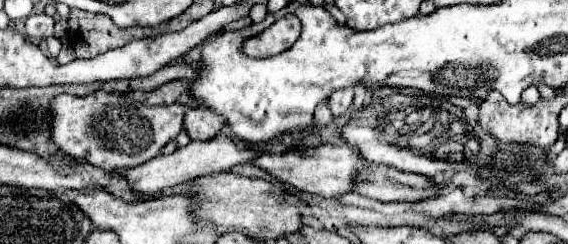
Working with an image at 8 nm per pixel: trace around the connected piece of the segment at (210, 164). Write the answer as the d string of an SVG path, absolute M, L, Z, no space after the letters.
M217 134L217 136L213 136L211 140L205 140L205 142L189 142L185 148L179 148L171 156L161 154L155 160L149 160L147 164L141 164L139 168L133 168L131 172L123 172L123 176L127 176L127 180L131 180L131 186L135 190L157 192L157 190L163 190L163 188L177 186L181 182L193 180L197 176L207 176L207 174L213 174L213 172L231 170L233 166L245 164L255 156L257 156L257 150L237 144L227 134Z

